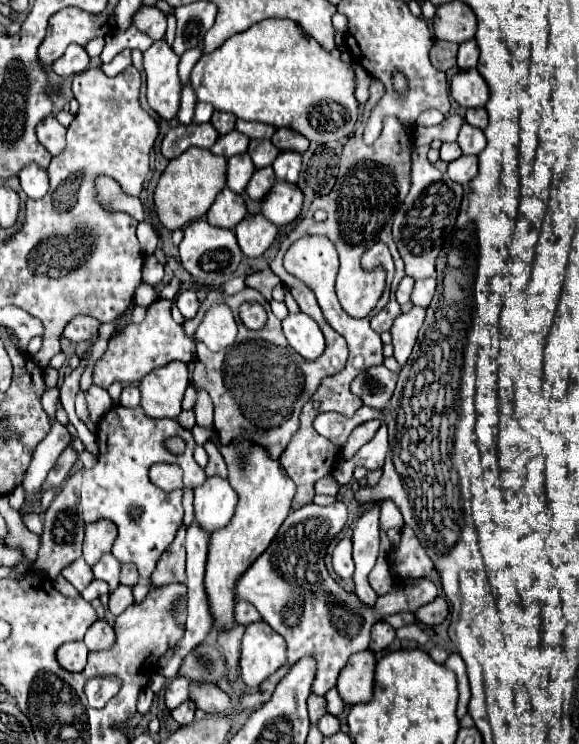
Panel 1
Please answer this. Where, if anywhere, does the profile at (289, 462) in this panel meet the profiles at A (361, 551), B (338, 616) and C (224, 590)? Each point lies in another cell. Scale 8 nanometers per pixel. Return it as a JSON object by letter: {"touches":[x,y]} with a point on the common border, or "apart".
{"A":"apart","B":{"touches":[301,506]},"C":{"touches":[291,481]}}

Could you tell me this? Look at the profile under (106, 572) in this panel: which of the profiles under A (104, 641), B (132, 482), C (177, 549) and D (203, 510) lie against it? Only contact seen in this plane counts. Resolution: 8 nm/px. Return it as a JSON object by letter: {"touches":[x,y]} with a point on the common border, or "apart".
{"A":"apart","B":{"touches":[115,558]},"C":"apart","D":"apart"}

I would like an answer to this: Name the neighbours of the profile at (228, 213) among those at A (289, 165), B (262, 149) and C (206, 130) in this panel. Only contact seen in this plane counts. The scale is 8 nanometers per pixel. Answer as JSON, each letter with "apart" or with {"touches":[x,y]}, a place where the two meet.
{"A":"apart","B":"apart","C":"apart"}

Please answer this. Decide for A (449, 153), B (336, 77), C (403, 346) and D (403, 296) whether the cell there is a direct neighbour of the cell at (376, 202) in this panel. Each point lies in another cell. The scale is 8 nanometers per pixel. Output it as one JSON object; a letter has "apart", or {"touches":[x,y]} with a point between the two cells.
{"A":"apart","B":{"touches":[358,121]},"C":{"touches":[394,319]},"D":{"touches":[397,289]}}

